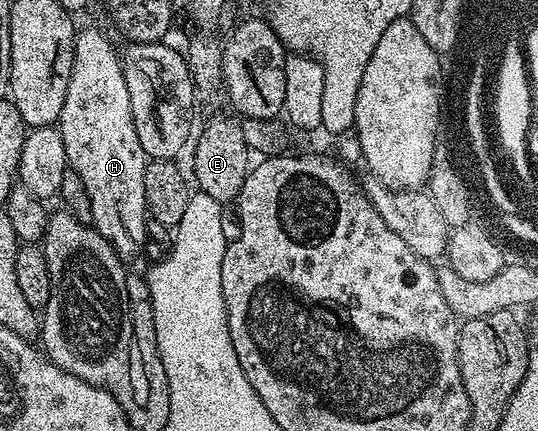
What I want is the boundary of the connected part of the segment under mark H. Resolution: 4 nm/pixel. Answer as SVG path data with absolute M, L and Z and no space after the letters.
M85 27L73 36L73 68L67 85L67 97L63 101L63 113L59 120L68 166L87 185L91 197L91 223L98 233L117 250L118 256L129 251L129 261L142 258L145 250L147 208L145 206L145 164L147 157L131 117L131 97L127 97L127 81L123 81L123 69L118 48L97 27Z

